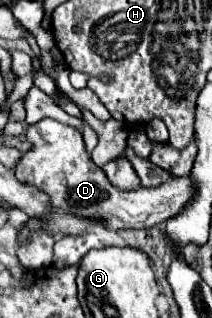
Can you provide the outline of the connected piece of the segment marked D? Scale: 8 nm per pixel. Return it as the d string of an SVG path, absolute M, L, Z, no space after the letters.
M44 118L38 124L26 128L26 138L30 150L22 154L16 164L16 176L22 184L34 184L40 192L46 192L50 206L56 212L70 212L76 216L98 218L104 226L112 230L120 228L150 228L158 222L174 216L192 194L190 178L172 178L156 188L140 186L136 190L124 192L112 186L102 168L98 168L84 150L84 140L80 130L60 124L56 120Z

